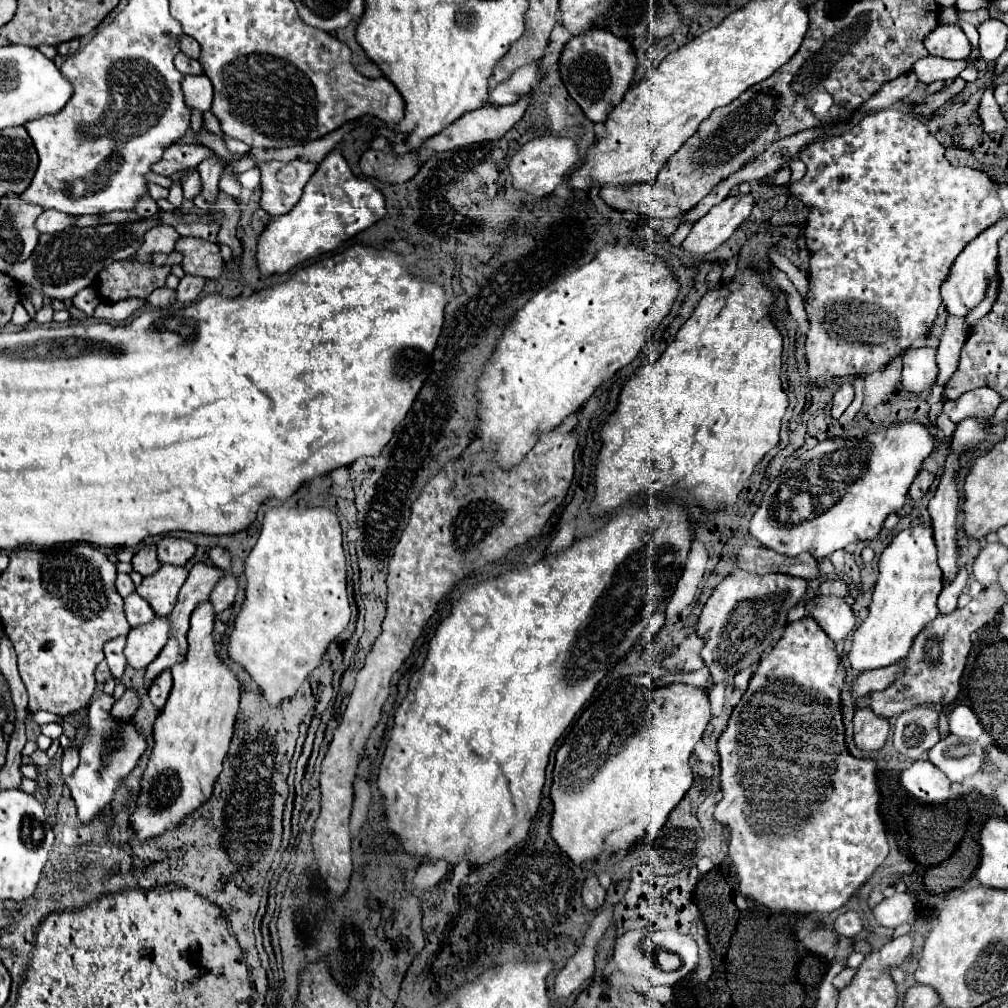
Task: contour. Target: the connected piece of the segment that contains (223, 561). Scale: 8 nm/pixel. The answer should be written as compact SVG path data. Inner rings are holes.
M213 547L213 549L209 551L209 561L211 561L211 565L219 567L221 571L229 571L231 555L229 555L229 551L225 551L225 549L221 549L221 547Z

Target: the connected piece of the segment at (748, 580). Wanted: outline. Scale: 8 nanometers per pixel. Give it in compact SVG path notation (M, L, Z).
M735 569L725 577L709 597L697 623L697 635L703 639L701 659L709 669L711 683L733 685L737 671L761 661L763 655L779 641L789 607L797 605L807 589L807 581L791 575L751 575Z

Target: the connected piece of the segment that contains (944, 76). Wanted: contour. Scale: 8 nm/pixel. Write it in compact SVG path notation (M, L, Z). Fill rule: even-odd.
M928 55L915 62L913 71L920 82L931 84L935 81L953 81L965 67L965 61L949 61Z

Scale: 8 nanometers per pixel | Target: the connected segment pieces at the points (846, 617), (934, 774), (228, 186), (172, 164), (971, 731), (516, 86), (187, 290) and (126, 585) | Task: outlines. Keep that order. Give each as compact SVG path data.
M815 595L805 601L807 613L821 625L821 629L837 643L847 639L849 631L855 629L855 615L843 599Z
M915 761L907 771L901 773L901 785L913 795L919 803L945 803L949 801L951 781L943 771L933 767L929 761Z
M225 175L225 177L219 181L219 191L223 191L225 195L231 195L231 197L239 197L241 187L239 187L237 181L233 181L231 175Z
M173 143L171 147L167 147L167 151L163 153L163 159L159 159L159 163L155 163L155 167L151 171L169 177L187 167L197 167L203 159L207 159L211 155L213 155L213 151L203 145L197 147L197 145Z
M957 705L951 713L949 713L949 727L953 735L965 737L965 739L979 739L983 735L983 727L977 719L977 715L973 713L971 707L967 705Z
M539 61L517 69L507 81L499 83L489 91L489 103L491 105L507 105L521 99L525 93L529 93L539 79Z
M185 275L177 285L177 301L179 303L193 303L197 299L197 295L201 293L203 285L205 285L203 277Z
M119 573L117 575L117 593L121 595L121 597L127 597L131 591L135 591L135 585L133 585L133 581L131 581L131 577L129 575L123 575L123 573Z

